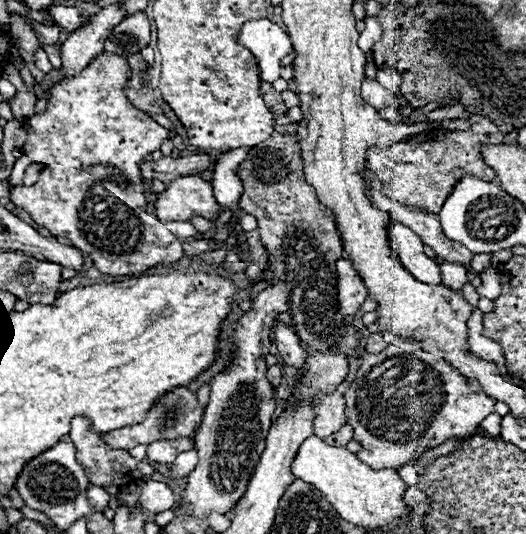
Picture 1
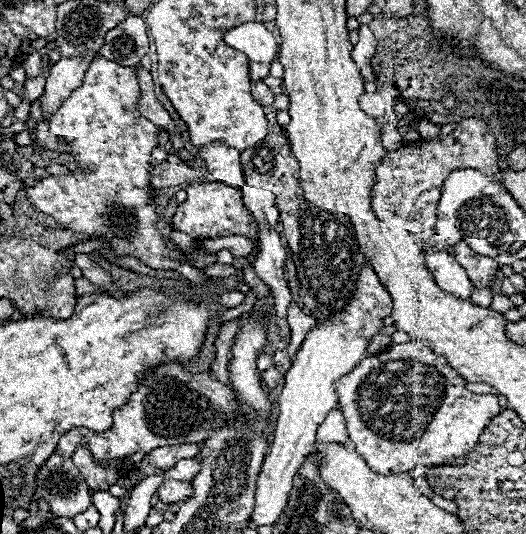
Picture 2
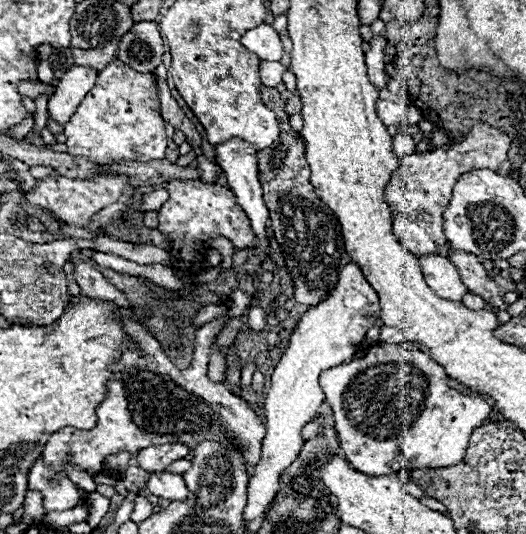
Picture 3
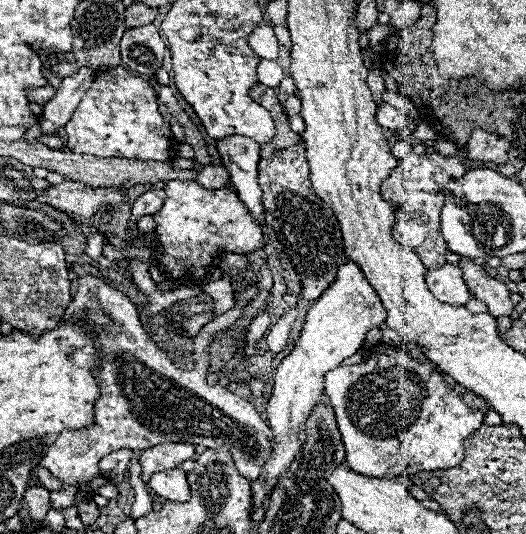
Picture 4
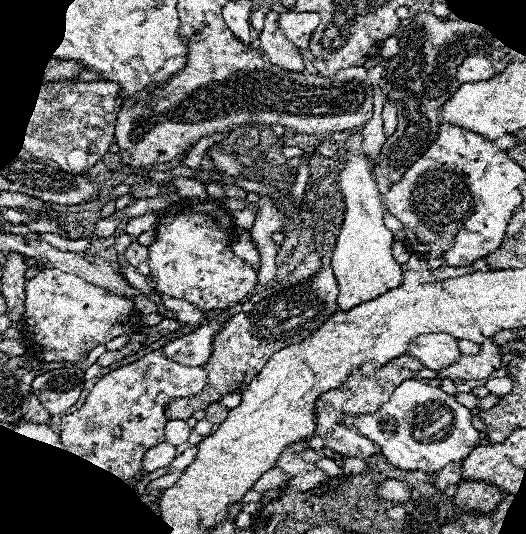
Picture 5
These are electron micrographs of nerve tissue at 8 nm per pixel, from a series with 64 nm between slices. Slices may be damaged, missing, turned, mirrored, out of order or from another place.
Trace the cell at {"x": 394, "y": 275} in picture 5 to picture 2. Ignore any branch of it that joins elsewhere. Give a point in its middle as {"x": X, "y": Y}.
{"x": 335, "y": 347}

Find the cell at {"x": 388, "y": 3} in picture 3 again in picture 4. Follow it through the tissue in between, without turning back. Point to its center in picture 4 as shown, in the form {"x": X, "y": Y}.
{"x": 404, "y": 13}

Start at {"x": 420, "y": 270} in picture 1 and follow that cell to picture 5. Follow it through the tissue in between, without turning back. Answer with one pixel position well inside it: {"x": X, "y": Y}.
{"x": 436, "y": 351}

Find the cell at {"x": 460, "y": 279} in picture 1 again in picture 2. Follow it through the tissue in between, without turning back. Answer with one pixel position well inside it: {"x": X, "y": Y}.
{"x": 482, "y": 296}

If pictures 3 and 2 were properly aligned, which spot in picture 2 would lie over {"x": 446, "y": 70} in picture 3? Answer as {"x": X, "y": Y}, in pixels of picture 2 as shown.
{"x": 433, "y": 68}

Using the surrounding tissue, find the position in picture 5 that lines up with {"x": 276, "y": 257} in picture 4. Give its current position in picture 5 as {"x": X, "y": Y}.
{"x": 275, "y": 275}

